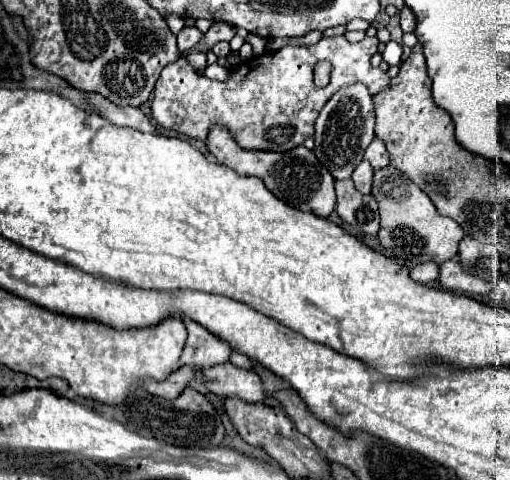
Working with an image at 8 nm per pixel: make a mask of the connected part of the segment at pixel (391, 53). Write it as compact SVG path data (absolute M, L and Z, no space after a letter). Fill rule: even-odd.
M389 41L385 51L383 51L383 61L387 61L389 65L399 65L401 63L401 53L403 53L401 45L395 43L395 41Z

